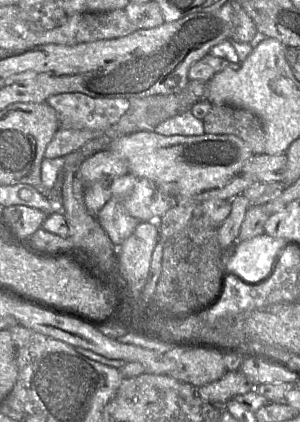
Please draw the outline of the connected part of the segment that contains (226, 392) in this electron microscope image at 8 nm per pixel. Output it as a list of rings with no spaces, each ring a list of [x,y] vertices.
[[[238,369],[227,371],[220,379],[196,388],[196,393],[204,401],[224,406],[228,400],[254,388],[255,386]]]

